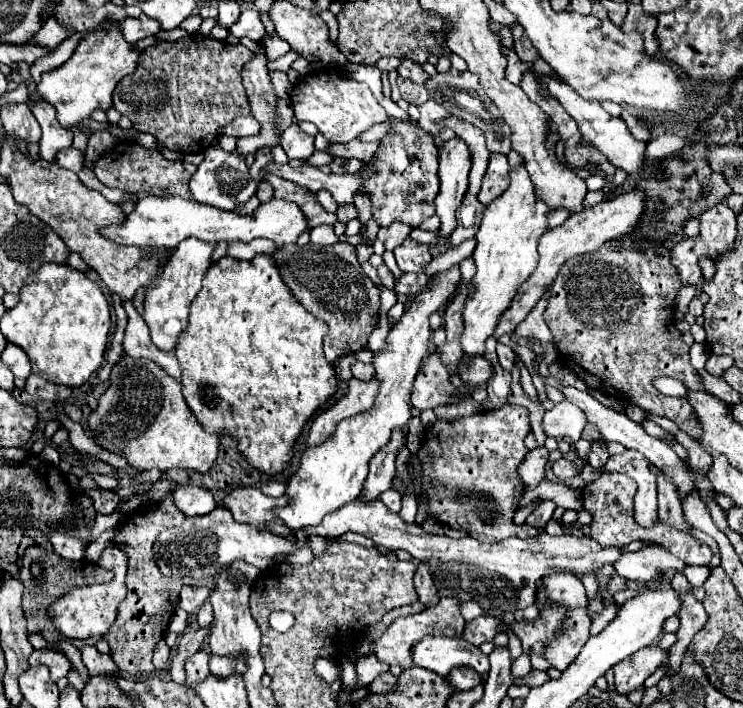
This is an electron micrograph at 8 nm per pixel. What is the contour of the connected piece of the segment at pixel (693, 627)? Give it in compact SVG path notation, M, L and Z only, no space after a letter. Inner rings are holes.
M679 572L673 580L671 586L681 594L681 610L679 610L679 620L681 626L677 630L677 642L671 646L671 658L666 669L666 674L676 674L681 663L681 654L687 650L691 644L693 636L707 624L707 612L699 600L693 596L693 588L689 586L687 578Z

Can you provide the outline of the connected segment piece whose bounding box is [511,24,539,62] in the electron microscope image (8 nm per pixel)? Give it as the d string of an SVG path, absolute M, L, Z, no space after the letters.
M513 24L511 30L513 30L513 38L515 38L517 56L519 56L523 62L533 62L533 60L537 60L537 58L539 58L539 52L537 52L535 46L529 42L529 36L525 34L523 26L521 26L521 24Z

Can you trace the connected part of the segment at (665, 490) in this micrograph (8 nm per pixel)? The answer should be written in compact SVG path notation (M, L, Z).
M663 476L657 480L657 498L659 498L659 520L661 522L665 522L667 526L671 526L675 530L685 530L687 534L693 534L695 538L705 542L715 554L719 552L717 542L713 538L709 538L709 534L705 534L705 532L701 532L685 522L681 502L679 502L677 492L675 492L675 484L671 480L665 480Z

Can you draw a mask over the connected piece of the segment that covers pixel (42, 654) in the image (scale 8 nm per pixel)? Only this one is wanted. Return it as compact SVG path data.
M43 648L43 650L35 650L31 656L29 656L29 666L37 666L37 664L45 664L49 670L51 670L51 680L57 682L59 678L67 676L69 668L71 668L71 662L67 660L67 656L59 654L59 652L53 652L51 648Z

